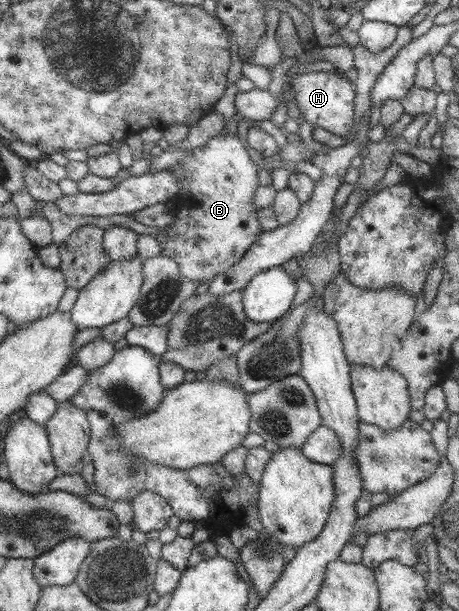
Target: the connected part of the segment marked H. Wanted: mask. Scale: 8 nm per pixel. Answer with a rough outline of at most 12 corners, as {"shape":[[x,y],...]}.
{"shape":[[336,70],[292,77],[304,121],[347,139],[354,85]]}

